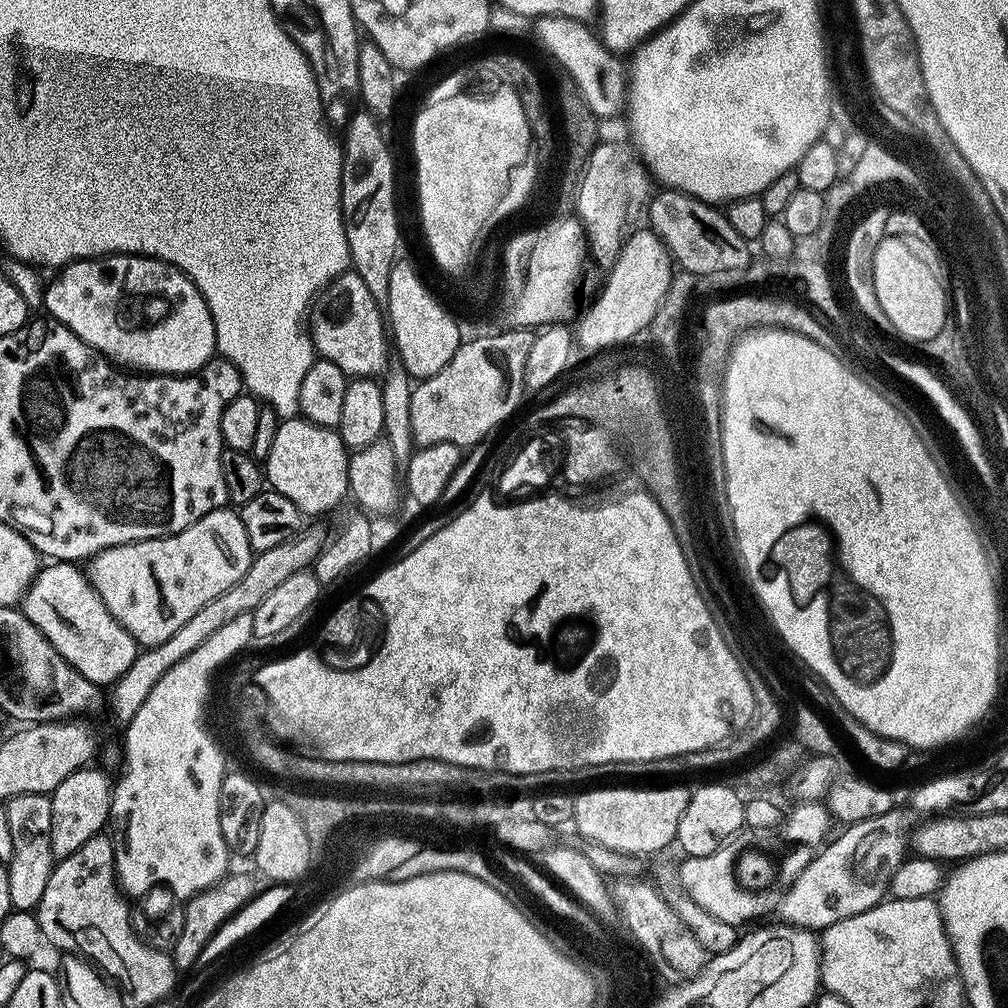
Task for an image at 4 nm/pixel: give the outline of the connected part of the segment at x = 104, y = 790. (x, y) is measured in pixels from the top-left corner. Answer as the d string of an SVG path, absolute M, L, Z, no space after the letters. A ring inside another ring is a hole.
M96 766L87 768L79 768L74 774L70 774L70 778L66 778L66 782L62 782L62 786L58 786L52 791L52 821L50 822L50 842L52 843L52 854L56 860L66 858L70 854L74 854L74 850L78 850L78 846L82 846L82 842L90 842L90 838L101 835L105 831L104 823L109 823L110 813L112 810L112 789L113 781L108 781L108 776L104 772L99 772Z

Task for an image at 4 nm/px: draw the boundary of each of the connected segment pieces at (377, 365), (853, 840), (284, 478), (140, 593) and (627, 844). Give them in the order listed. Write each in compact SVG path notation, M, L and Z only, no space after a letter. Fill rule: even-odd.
M353 270L331 280L316 297L310 312L310 331L317 357L334 362L334 366L349 378L379 377L390 364L390 336L386 331L385 313Z
M893 806L886 814L847 825L843 829L844 833L837 840L829 839L817 851L806 866L806 870L802 870L802 874L798 874L798 878L786 890L786 894L780 899L779 919L783 923L792 925L793 928L823 930L842 918L862 914L880 903L889 895L891 880L900 864L903 864L906 859L904 851L909 851L910 825L913 823L911 820L910 813L899 812L899 807Z
M288 418L280 423L274 434L274 442L270 446L270 454L266 461L266 480L271 491L282 494L298 506L301 514L320 518L323 512L336 508L343 496L349 495L348 490L348 458L350 452L345 448L339 431L336 428L323 428L303 418Z
M225 506L198 518L186 530L157 540L135 540L132 544L119 544L102 550L86 564L86 575L92 588L102 598L106 610L136 639L137 645L152 648L166 642L182 622L186 622L197 610L206 606L210 598L218 598L246 574L254 553L246 538L246 526L242 526L239 511Z
M684 786L588 790L574 798L572 824L589 843L628 855L646 856L676 840L678 822L689 805L691 793L691 789Z

